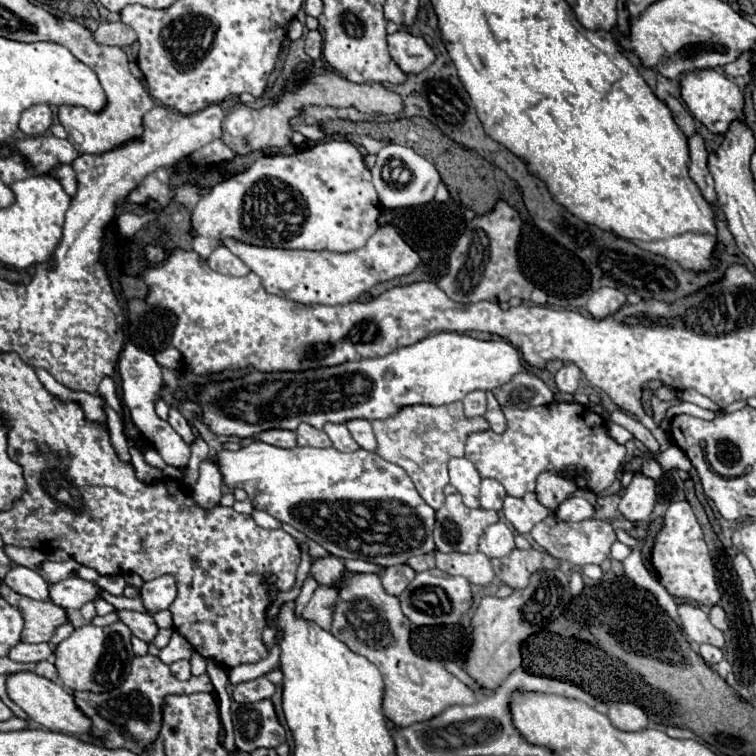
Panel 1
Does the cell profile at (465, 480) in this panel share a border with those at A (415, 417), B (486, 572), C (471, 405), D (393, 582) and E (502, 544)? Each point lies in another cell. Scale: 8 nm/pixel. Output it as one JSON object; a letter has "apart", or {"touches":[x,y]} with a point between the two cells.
{"A":{"touches":[447,477]},"B":"apart","C":"apart","D":"apart","E":"apart"}

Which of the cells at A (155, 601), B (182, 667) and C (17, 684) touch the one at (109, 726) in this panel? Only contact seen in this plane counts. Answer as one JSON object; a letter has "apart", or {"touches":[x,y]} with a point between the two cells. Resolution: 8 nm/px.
{"A":"apart","B":{"touches":[175,676]},"C":{"touches":[84,713]}}

